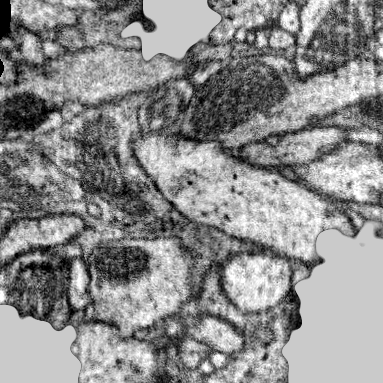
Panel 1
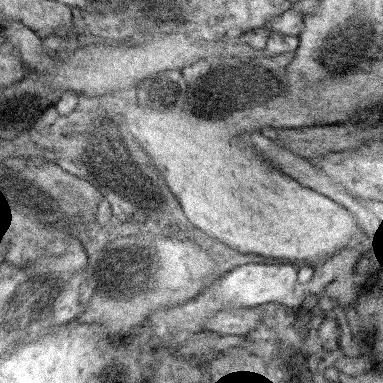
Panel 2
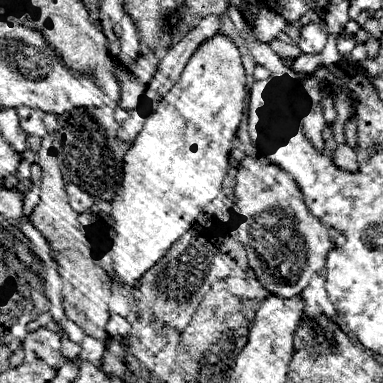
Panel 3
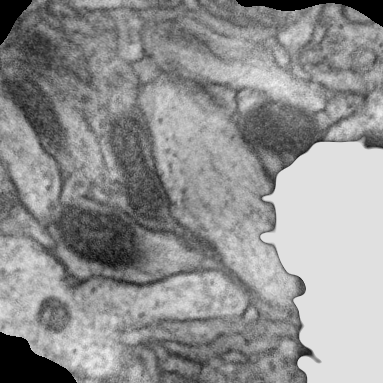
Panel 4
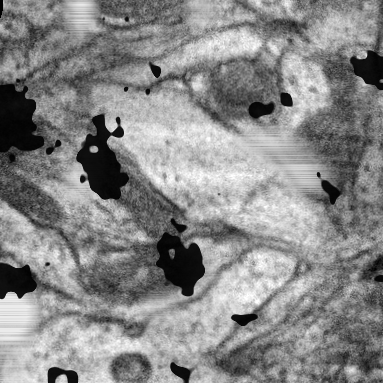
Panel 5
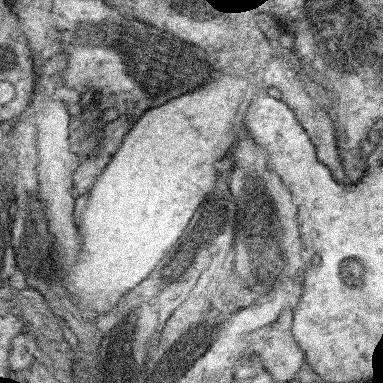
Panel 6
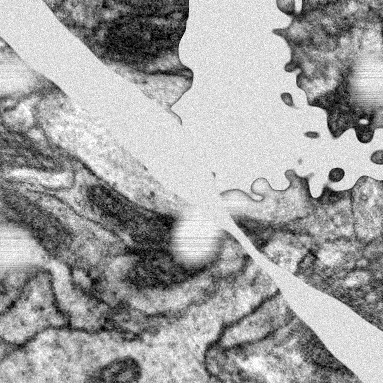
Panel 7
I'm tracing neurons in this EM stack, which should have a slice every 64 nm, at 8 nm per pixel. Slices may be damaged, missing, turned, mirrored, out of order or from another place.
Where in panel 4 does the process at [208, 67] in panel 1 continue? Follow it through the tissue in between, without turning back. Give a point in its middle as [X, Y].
[249, 101]

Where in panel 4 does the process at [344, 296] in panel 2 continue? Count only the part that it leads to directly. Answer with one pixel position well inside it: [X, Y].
[287, 348]

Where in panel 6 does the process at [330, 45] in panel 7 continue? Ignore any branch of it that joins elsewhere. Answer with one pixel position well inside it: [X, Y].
[55, 66]

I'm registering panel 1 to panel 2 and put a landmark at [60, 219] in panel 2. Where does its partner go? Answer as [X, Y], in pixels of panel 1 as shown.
[49, 213]

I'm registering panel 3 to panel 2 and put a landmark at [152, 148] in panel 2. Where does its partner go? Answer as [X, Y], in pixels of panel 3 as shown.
[163, 238]

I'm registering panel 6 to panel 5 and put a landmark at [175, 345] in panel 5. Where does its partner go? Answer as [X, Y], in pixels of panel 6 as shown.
[334, 229]

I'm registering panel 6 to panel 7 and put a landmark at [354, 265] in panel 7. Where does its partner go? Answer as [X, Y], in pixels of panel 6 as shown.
[287, 48]

